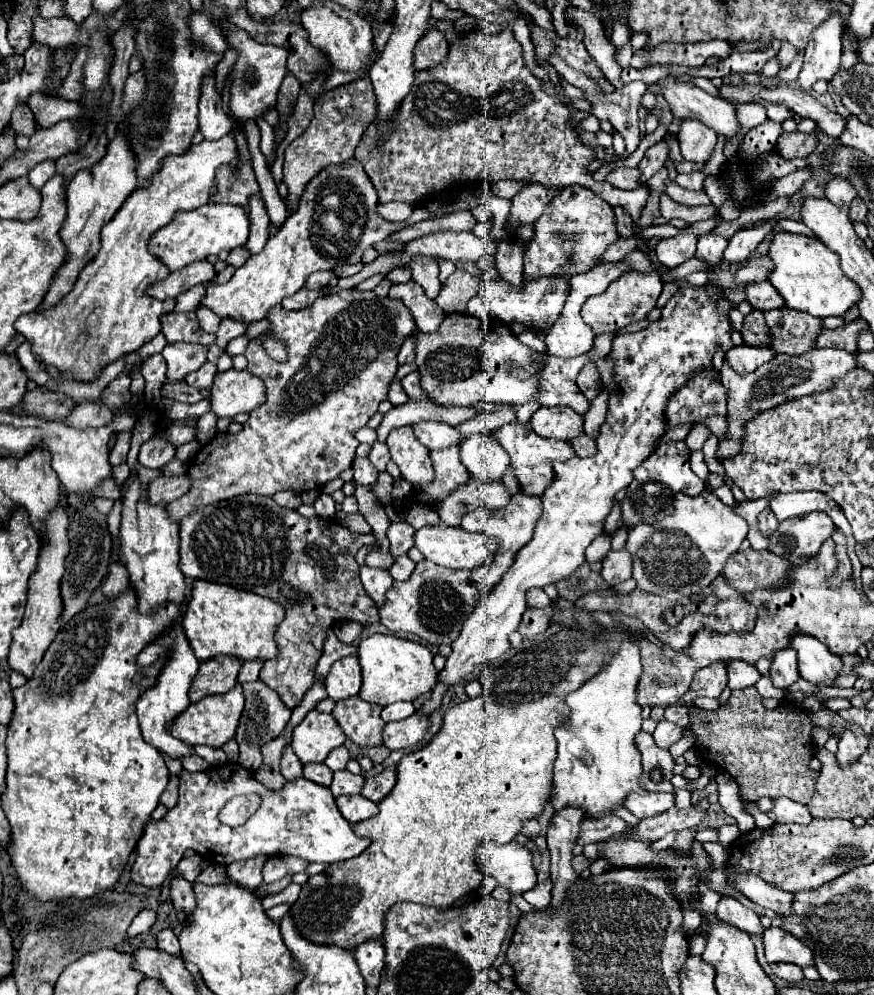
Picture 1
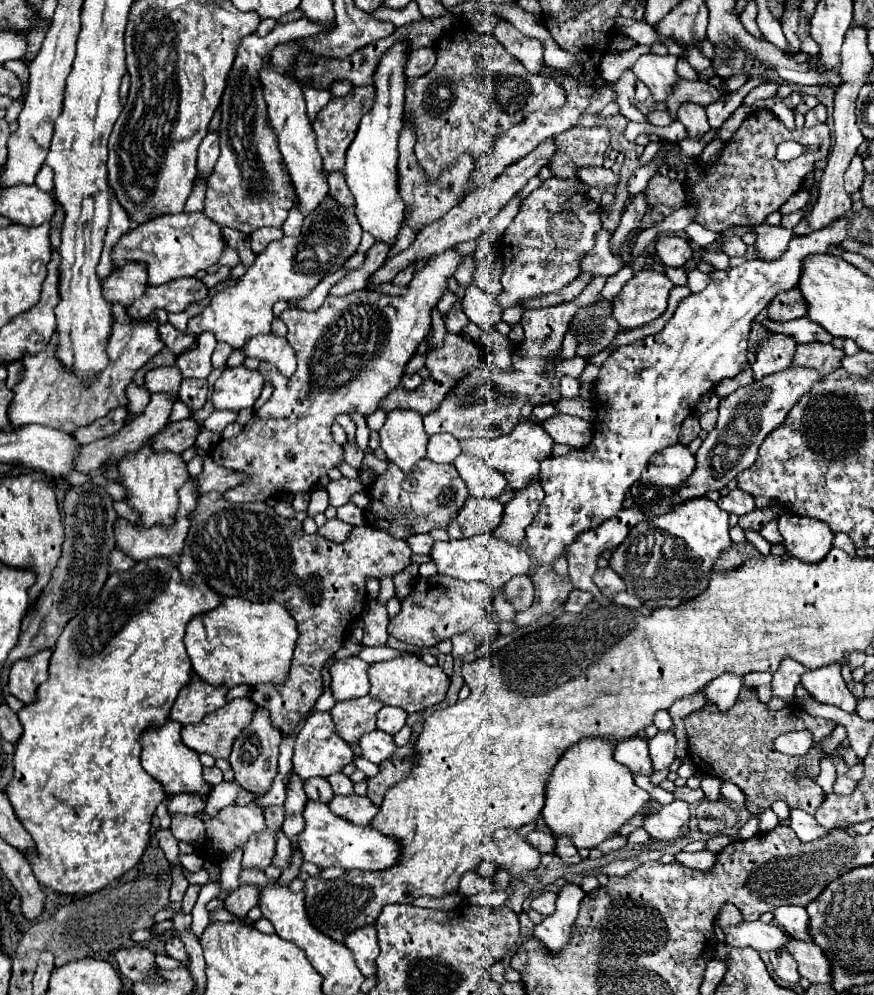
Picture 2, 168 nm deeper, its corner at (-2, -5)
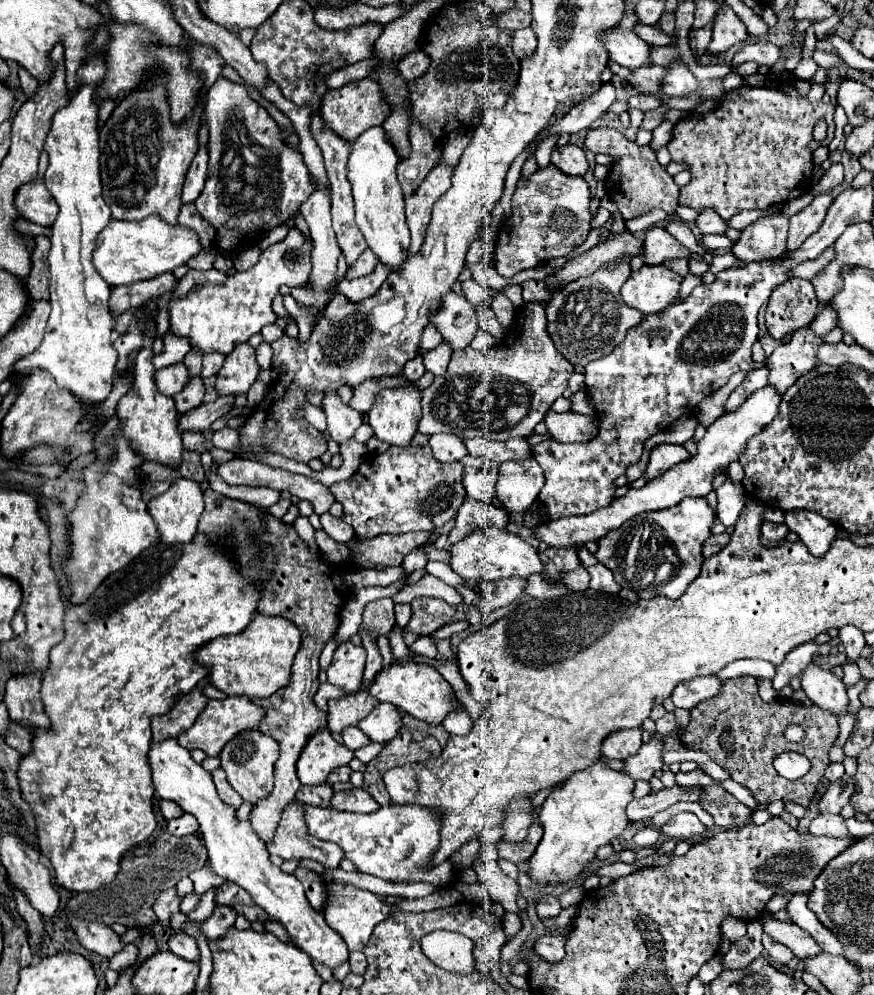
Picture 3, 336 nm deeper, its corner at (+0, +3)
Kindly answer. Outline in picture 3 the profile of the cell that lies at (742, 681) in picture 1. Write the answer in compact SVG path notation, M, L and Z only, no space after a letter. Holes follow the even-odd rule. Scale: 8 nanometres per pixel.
M716 676L694 678L690 682L682 682L674 688L672 702L676 704L676 708L692 710L696 704L716 696L720 692L720 686L722 686L722 680L718 680Z

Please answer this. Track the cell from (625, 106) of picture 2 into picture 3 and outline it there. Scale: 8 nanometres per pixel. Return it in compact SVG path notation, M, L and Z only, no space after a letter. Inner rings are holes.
M664 122L660 128L656 128L656 138L652 138L652 142L650 142L650 146L656 150L658 146L666 146L668 142L670 142L670 128L672 128L672 124L670 122Z

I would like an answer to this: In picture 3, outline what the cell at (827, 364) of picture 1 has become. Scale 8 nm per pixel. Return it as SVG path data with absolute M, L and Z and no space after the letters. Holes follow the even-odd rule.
M764 386L758 392L754 392L754 396L750 396L746 400L746 404L742 404L742 408L738 408L738 412L732 414L724 414L720 416L714 424L710 424L706 428L704 438L698 442L698 454L692 456L690 460L676 464L674 468L670 468L664 476L654 478L652 482L648 482L644 488L636 490L630 488L622 498L614 500L610 506L606 508L598 508L592 514L586 516L566 516L566 518L558 518L558 520L546 520L542 522L532 536L536 540L542 540L548 546L584 546L590 540L600 540L602 536L606 536L606 532L622 526L626 520L634 518L636 514L642 512L650 512L650 510L664 510L664 508L672 508L676 504L680 504L684 498L688 496L706 496L708 492L712 492L712 480L716 474L720 474L724 470L724 466L728 466L730 462L738 460L738 456L744 452L746 448L746 440L750 436L756 436L758 432L762 432L762 428L774 420L774 416L778 414L778 406L780 406L780 394L774 392L774 388Z

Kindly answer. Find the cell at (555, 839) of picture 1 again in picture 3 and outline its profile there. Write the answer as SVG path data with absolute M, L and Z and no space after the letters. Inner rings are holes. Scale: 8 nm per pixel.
M552 932L548 936L540 936L534 944L534 952L536 956L544 958L546 962L550 964L556 964L562 960L564 956L564 944L566 944L566 938L562 936L554 936Z

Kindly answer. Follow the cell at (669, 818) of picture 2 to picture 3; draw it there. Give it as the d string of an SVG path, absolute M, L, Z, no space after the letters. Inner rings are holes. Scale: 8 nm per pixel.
M678 812L662 826L662 834L666 834L668 838L674 838L674 840L700 838L704 832L706 832L706 826L698 820L698 816L694 816L690 812Z

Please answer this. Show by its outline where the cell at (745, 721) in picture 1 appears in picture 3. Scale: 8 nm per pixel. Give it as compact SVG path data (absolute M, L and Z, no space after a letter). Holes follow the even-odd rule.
M740 676L726 680L720 694L704 700L690 712L690 724L680 736L680 740L692 748L706 752L716 764L720 764L734 782L746 786L760 804L770 804L774 800L788 800L806 806L824 776L826 766L830 764L828 752L838 736L838 720L830 716L830 712L822 712L820 708L812 706L798 706L792 700L774 700L764 702L758 696L758 682L752 676ZM790 724L798 724L804 728L806 736L802 742L788 742L784 738L784 730ZM784 750L796 750L804 754L812 768L800 780L786 780L782 778L772 762Z

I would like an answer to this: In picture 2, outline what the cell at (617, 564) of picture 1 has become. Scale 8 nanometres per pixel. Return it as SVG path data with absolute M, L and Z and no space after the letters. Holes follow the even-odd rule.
M606 566L604 570L596 570L596 576L594 576L594 584L602 590L602 594L606 594L608 598L614 596L616 592L622 592L626 588L624 580L610 568Z

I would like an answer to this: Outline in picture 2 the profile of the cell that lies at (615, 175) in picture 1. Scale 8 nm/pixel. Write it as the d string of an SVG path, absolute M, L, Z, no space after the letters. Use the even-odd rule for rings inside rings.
M600 166L600 168L582 168L578 172L578 178L584 180L586 184L590 186L596 186L596 188L602 188L602 190L608 190L608 188L616 188L618 182L620 182L620 176L614 174L612 170Z

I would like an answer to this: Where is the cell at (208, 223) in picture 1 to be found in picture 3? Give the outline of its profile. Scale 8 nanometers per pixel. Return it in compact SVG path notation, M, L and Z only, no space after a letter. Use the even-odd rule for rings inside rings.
M150 216L150 220L140 222L110 220L96 238L92 264L110 286L122 286L172 272L174 268L186 264L200 250L202 246L198 244L198 236L194 236L194 232L186 232L186 228L182 228L180 224L170 228L170 224L162 224L158 216Z

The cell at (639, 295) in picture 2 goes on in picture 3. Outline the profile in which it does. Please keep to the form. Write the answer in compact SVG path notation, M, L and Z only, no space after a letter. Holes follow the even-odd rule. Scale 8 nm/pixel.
M642 266L622 286L622 298L642 314L658 314L680 298L682 280L666 266Z

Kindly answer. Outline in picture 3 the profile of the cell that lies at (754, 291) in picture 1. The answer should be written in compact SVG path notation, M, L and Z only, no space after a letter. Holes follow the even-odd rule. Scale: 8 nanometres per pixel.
M792 278L774 288L766 306L766 328L776 340L808 326L818 314L812 282Z

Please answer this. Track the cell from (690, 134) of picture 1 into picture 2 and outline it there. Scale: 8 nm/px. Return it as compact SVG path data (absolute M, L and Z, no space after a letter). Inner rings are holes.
M682 104L678 110L678 120L684 124L688 138L700 138L710 132L706 108L700 108L700 104Z

